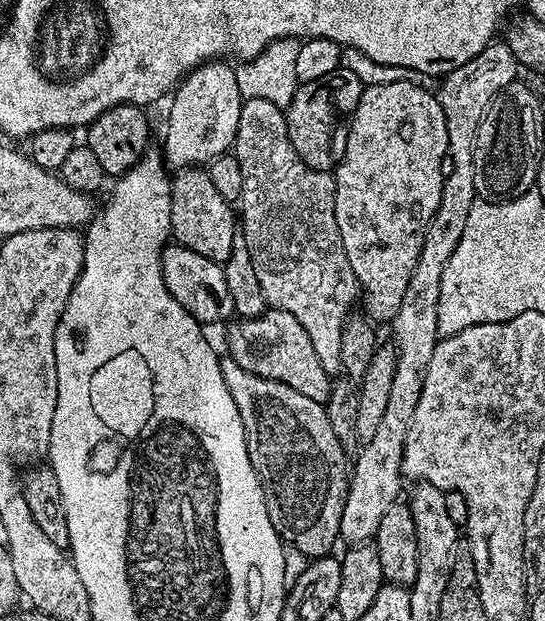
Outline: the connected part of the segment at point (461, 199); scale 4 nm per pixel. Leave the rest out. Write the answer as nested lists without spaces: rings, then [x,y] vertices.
[[[501,39],[490,41],[487,47],[475,55],[463,67],[446,73],[440,82],[439,100],[443,107],[443,115],[447,119],[447,143],[452,163],[452,174],[445,178],[443,191],[439,195],[439,207],[427,227],[427,235],[423,239],[423,251],[419,251],[419,263],[415,263],[415,271],[411,271],[411,283],[407,283],[407,295],[403,295],[403,303],[399,303],[399,311],[394,315],[393,341],[397,351],[395,363],[395,379],[391,379],[391,395],[387,398],[387,408],[383,420],[370,441],[360,446],[349,475],[349,490],[343,503],[341,516],[340,540],[346,546],[363,545],[372,542],[379,531],[379,522],[387,507],[398,504],[403,478],[401,460],[403,447],[407,439],[407,427],[411,415],[415,415],[415,407],[419,403],[419,395],[423,392],[423,379],[427,379],[427,366],[431,363],[431,355],[435,355],[438,343],[437,320],[439,319],[439,287],[443,283],[443,267],[447,267],[447,259],[459,247],[459,239],[463,239],[463,227],[467,227],[467,215],[471,215],[471,207],[478,200],[475,191],[475,143],[481,121],[489,109],[489,103],[503,87],[518,80],[519,66],[511,47]]]

